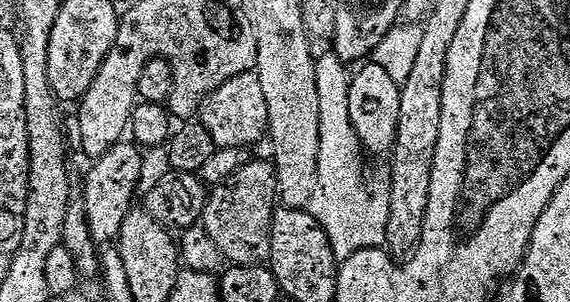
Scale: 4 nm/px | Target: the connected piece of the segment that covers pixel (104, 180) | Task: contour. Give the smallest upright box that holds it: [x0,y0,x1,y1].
[85,141,145,245]

